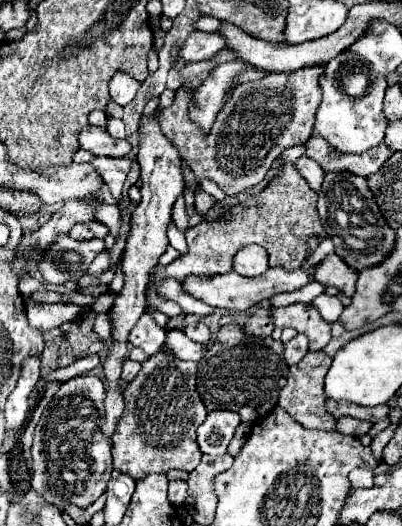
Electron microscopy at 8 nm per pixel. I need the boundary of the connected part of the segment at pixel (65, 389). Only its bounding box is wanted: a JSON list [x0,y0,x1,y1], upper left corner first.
[31,375,111,509]

